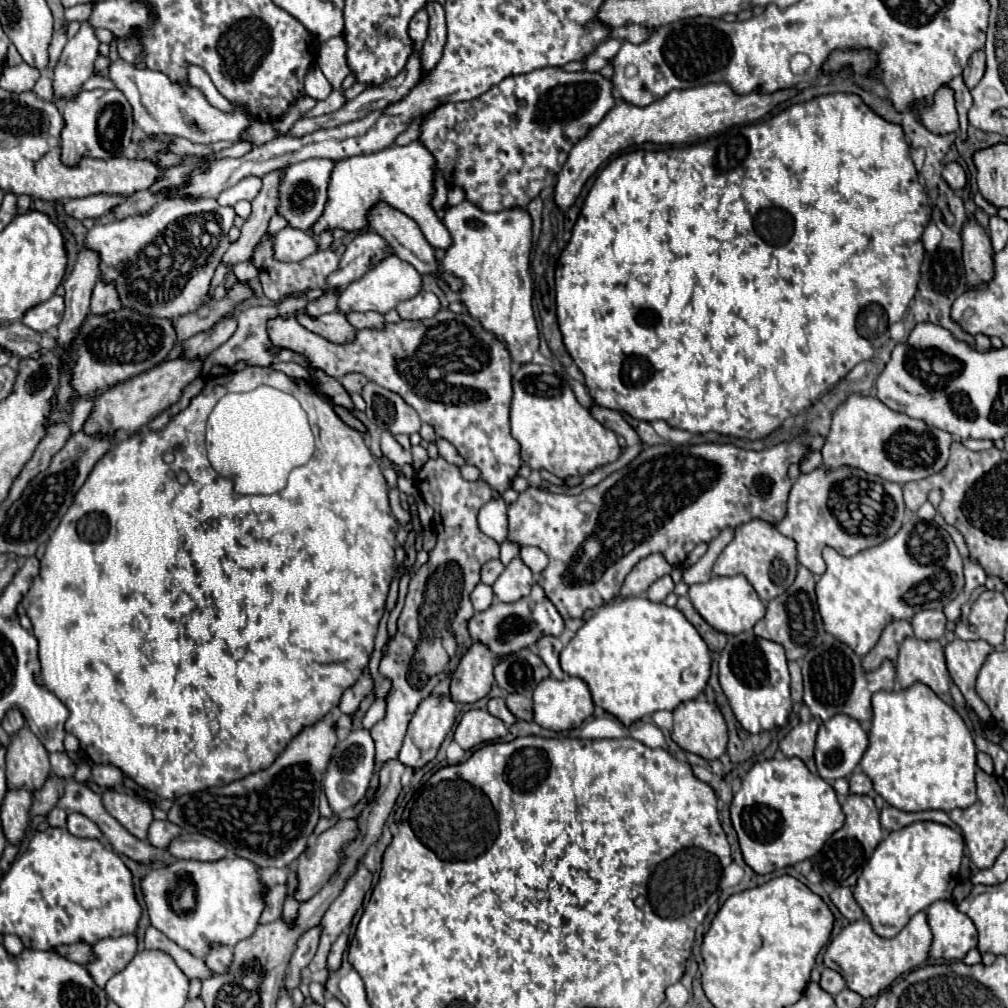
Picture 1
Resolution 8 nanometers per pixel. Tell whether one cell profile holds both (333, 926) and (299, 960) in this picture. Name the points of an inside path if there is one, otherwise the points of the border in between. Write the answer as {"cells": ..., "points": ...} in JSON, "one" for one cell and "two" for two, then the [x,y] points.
{"cells":"two","points":[[306,970],[306,968],[310,965],[312,958],[314,958],[319,946],[320,936],[323,932],[323,926],[321,925],[321,923]]}

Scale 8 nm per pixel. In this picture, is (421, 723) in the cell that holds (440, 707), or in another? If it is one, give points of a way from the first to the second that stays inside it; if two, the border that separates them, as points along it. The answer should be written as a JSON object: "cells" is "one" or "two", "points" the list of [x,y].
{"cells":"one","points":[[422,729]]}

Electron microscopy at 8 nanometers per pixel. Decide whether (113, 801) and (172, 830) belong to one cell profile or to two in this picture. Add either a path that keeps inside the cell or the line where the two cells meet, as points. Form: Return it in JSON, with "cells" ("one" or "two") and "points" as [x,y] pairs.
{"cells":"two","points":[[147,841],[147,833],[150,829],[150,824],[152,824],[152,822],[155,820]]}

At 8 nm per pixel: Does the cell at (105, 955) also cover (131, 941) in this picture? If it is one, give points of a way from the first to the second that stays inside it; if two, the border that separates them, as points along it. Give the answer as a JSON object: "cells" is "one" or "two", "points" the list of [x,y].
{"cells":"one","points":[[116,945]]}

